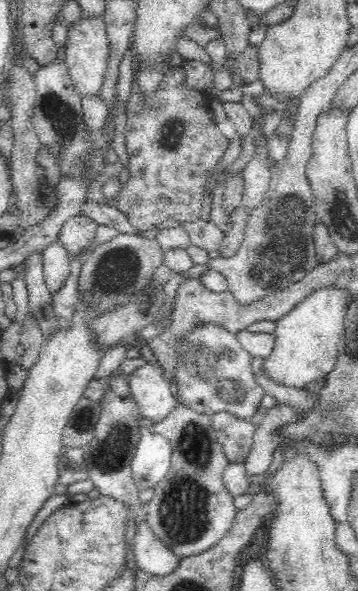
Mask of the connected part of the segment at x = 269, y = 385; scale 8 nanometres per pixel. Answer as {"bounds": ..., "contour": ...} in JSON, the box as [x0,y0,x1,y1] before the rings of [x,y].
{"bounds":[251,357,318,413],"contour":[[[251,357],[251,369],[255,383],[265,391],[265,395],[273,397],[277,403],[293,405],[299,409],[299,412],[305,413],[310,408],[314,408],[318,396],[313,397],[313,395],[309,395],[299,388],[276,384],[275,380],[267,375],[264,368],[265,364],[266,359]]]}

